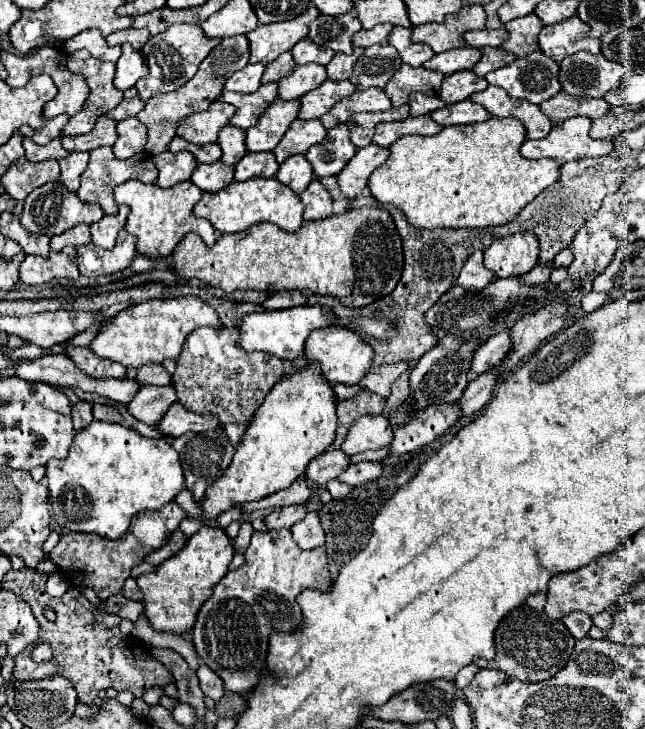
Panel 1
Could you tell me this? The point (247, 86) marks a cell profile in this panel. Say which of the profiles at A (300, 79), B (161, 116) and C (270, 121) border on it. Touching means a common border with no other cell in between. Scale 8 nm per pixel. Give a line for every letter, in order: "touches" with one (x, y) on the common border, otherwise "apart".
A: apart
B: touches (232, 74)
C: apart

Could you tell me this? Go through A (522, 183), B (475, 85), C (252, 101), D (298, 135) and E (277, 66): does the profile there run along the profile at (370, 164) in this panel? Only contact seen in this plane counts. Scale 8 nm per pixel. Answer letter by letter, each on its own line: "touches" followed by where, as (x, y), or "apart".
A: touches (379, 166)
B: apart
C: apart
D: apart
E: apart

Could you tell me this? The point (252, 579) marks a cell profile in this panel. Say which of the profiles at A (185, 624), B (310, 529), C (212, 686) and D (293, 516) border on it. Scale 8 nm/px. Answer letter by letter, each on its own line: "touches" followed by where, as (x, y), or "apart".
A: touches (205, 600)
B: touches (299, 546)
C: touches (216, 674)
D: touches (279, 528)

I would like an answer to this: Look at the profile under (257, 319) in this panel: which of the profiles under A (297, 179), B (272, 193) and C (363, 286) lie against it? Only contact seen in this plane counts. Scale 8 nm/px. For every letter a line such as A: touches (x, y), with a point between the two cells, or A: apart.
A: apart
B: apart
C: touches (285, 308)

